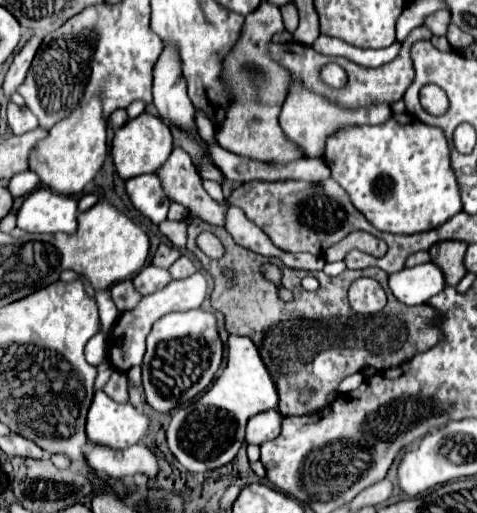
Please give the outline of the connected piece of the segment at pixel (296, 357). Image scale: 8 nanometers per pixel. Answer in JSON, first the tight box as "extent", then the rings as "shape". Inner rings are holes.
{"extent":[187,218,441,416],"shape":[[[193,218],[187,226],[187,250],[199,258],[199,262],[215,282],[211,292],[211,308],[223,314],[225,330],[235,336],[249,336],[253,344],[257,344],[261,360],[265,360],[265,366],[269,368],[269,374],[277,384],[279,394],[277,410],[281,410],[283,416],[313,414],[327,406],[329,396],[337,394],[337,388],[343,378],[355,372],[363,372],[365,368],[375,370],[397,368],[417,352],[425,352],[427,348],[435,346],[441,340],[441,332],[435,326],[437,312],[433,312],[433,308],[429,306],[405,306],[397,302],[395,296],[389,292],[389,286],[385,286],[389,274],[383,272],[381,268],[345,270],[339,276],[329,278],[323,272],[297,270],[279,264],[283,270],[281,286],[293,292],[293,300],[283,302],[279,298],[279,286],[265,280],[259,272],[261,264],[273,260],[235,244],[235,240],[225,228],[209,226],[203,220]],[[203,230],[213,232],[223,242],[225,256],[221,260],[211,260],[197,248],[195,238]],[[223,266],[231,266],[237,274],[233,288],[227,286],[227,280],[221,274]],[[303,276],[315,276],[319,280],[319,288],[315,292],[303,290],[301,286]],[[361,276],[375,278],[387,292],[387,306],[377,314],[365,316],[349,308],[347,288],[355,278]],[[305,386],[313,386],[315,394],[307,404],[301,404],[297,398]]]}

